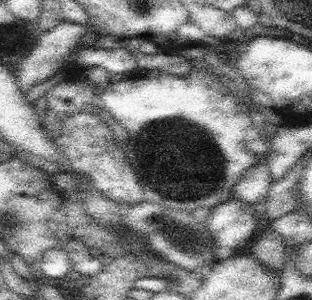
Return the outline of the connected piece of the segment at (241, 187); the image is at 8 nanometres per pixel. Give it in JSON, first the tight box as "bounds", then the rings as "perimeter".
{"bounds":[233,159,272,207],"perimeter":[[[263,159],[244,172],[241,180],[234,186],[233,197],[240,198],[247,204],[257,204],[260,207],[268,196],[271,185],[272,176],[266,159]]]}

